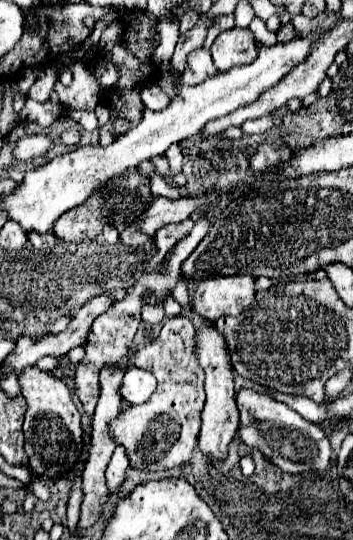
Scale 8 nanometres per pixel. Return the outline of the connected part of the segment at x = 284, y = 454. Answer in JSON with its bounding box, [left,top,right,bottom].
[235,389,333,475]

